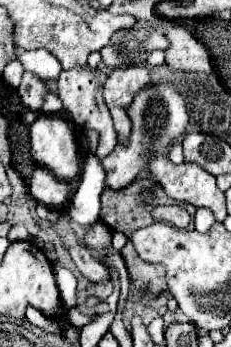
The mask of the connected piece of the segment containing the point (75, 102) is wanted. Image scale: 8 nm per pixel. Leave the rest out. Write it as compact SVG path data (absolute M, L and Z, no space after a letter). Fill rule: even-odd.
M71 68L71 70L63 70L57 78L57 94L65 104L65 110L71 114L71 118L83 126L83 128L95 128L101 136L101 144L95 152L95 156L101 160L103 156L107 156L115 144L117 144L117 136L115 136L115 128L113 128L113 120L109 116L109 108L101 96L101 84L105 84L105 74L99 70L91 70L91 68Z

